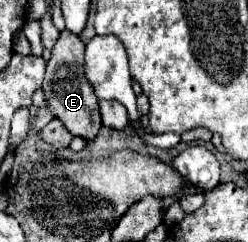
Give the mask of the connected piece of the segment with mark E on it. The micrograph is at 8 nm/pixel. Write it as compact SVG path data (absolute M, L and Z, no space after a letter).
M63 30L51 50L51 60L47 62L43 94L47 98L47 108L51 110L51 114L61 120L73 136L83 136L83 140L93 142L103 128L103 122L99 114L99 100L83 74L83 52L85 44L81 42L81 38L71 34L69 30Z

